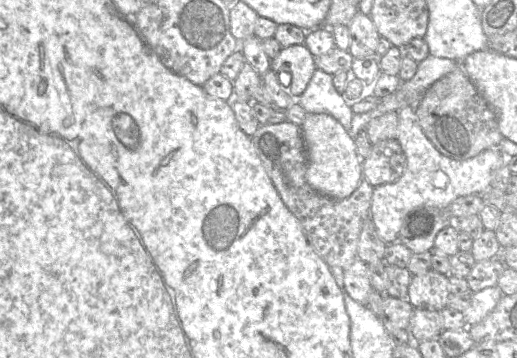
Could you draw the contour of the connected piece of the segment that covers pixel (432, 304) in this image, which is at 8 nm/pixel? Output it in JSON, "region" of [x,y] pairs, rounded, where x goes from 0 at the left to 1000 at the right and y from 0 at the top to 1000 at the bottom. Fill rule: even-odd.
{"region":[[[836,751],[797,771],[787,835],[801,860],[851,869],[867,858],[867,830],[867,771]]]}

